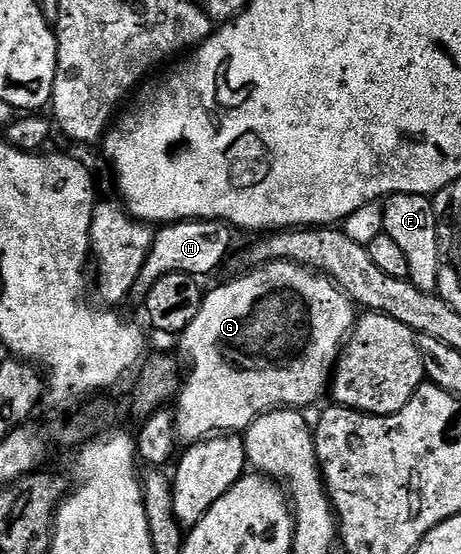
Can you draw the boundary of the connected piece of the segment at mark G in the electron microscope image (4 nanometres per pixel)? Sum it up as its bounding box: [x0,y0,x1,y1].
[174,261,358,446]

